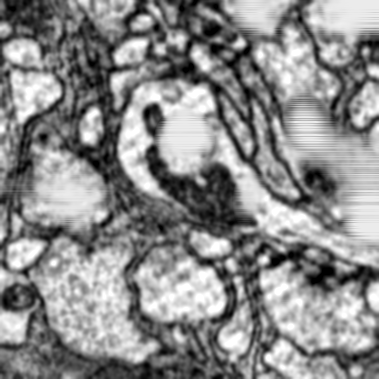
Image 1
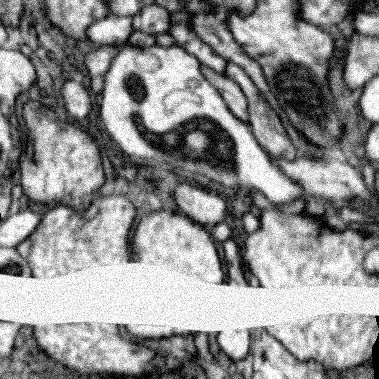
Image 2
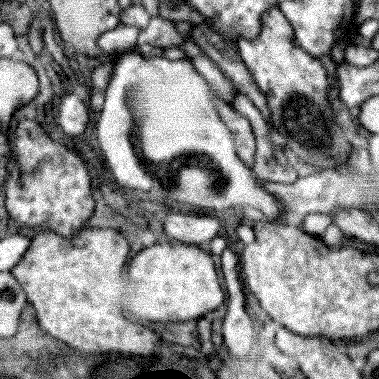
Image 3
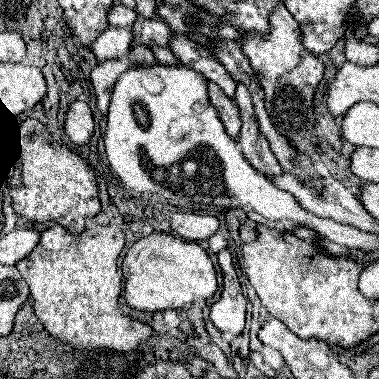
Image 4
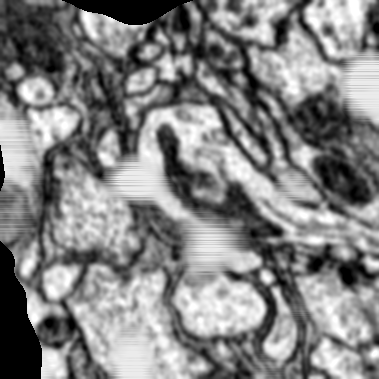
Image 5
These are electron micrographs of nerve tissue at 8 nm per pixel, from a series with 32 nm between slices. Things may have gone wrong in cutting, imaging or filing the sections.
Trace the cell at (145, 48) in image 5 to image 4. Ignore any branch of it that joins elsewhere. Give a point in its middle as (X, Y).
(119, 16)

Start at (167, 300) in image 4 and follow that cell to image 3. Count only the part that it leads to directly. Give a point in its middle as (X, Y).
(170, 283)

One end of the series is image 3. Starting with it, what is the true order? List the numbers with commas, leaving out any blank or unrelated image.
3, 2, 4, 1, 5

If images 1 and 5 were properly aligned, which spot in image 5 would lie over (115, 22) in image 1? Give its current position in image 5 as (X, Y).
(127, 54)

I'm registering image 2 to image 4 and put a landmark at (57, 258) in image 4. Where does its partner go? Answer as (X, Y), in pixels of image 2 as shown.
(59, 240)

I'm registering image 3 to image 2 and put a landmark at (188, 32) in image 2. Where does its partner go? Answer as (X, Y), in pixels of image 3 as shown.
(195, 46)

